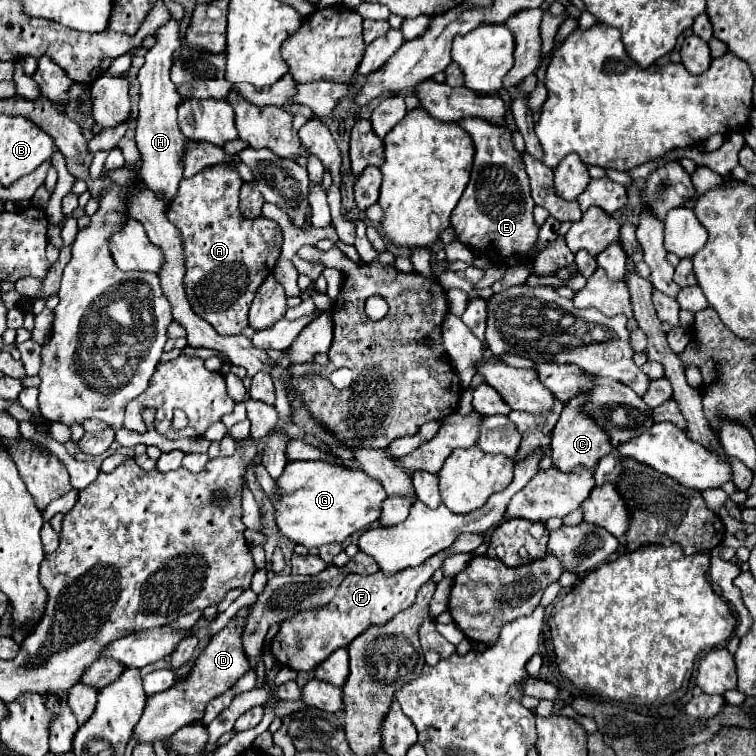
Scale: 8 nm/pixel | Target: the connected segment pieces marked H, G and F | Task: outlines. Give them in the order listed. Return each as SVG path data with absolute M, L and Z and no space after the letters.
M172 18L156 32L156 46L148 50L146 62L140 68L140 112L136 120L136 144L142 154L142 178L146 186L154 192L164 192L164 202L170 204L176 196L178 182L182 180L182 152L184 152L184 134L176 122L176 108L182 102L182 96L176 92L176 86L170 80L172 54L180 48L180 24Z
M292 460L284 468L280 480L276 480L276 490L284 496L272 502L278 532L290 542L306 548L332 542L342 544L352 532L370 528L370 524L378 522L386 498L380 482L366 476L362 470L308 460Z
M458 536L452 546L426 560L420 568L406 568L404 572L398 572L392 578L384 576L382 572L376 572L372 576L350 574L340 584L332 602L328 602L324 608L298 612L296 616L290 616L288 620L284 620L278 634L272 638L270 652L274 654L276 662L288 668L294 668L298 672L314 670L334 650L348 646L356 636L366 632L370 626L382 626L388 620L392 620L398 612L410 608L414 604L414 598L420 586L426 584L438 568L442 568L442 562L448 556L460 554L460 552L474 552L482 542L484 542L484 536Z

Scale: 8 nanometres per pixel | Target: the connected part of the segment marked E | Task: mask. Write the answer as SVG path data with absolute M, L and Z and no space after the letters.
M464 118L460 126L472 136L476 156L470 182L450 220L456 238L470 248L476 258L504 266L526 266L530 274L534 274L538 226L532 216L534 200L530 198L522 154L514 150L508 128L494 126L482 118Z

